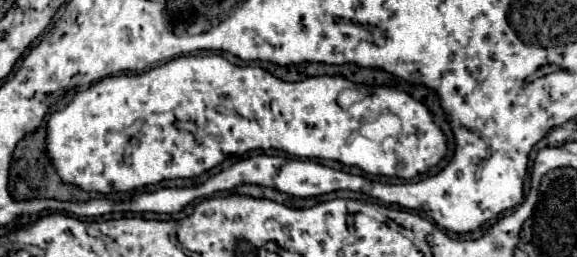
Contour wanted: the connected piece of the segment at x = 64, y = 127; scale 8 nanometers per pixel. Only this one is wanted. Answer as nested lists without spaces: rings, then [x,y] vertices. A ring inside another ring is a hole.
[[[215,53],[179,56],[139,75],[107,77],[91,85],[87,91],[77,93],[63,111],[53,113],[47,121],[47,153],[65,183],[99,193],[131,191],[135,187],[155,185],[177,177],[197,177],[217,167],[225,157],[243,155],[251,149],[281,149],[293,157],[333,159],[343,165],[359,167],[371,175],[399,179],[417,177],[445,157],[445,135],[433,123],[431,113],[423,103],[403,91],[381,87],[373,97],[355,103],[349,109],[341,109],[337,97],[347,87],[347,79],[327,75],[309,77],[301,83],[285,83],[259,67],[237,67]],[[381,111],[389,111],[401,119],[401,133],[375,145],[375,157],[345,157],[349,155],[349,143],[359,125],[363,121],[373,121]]]

